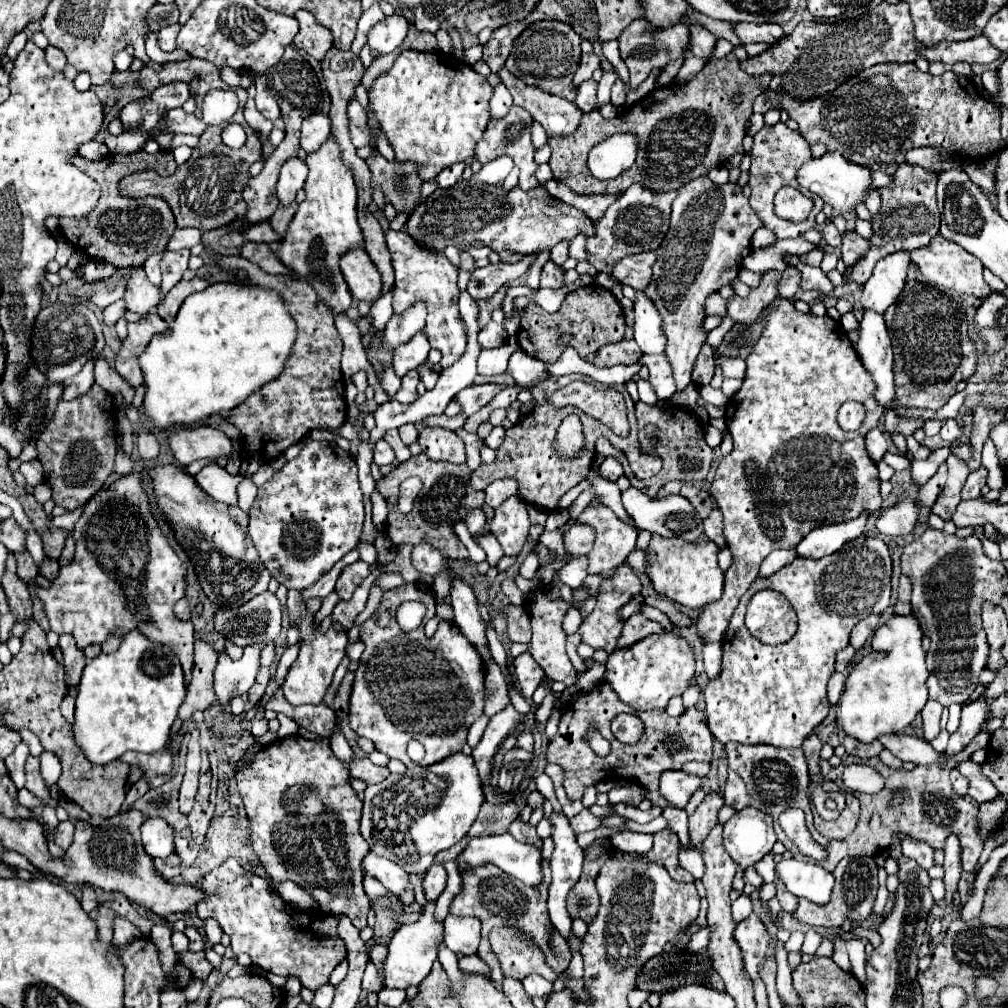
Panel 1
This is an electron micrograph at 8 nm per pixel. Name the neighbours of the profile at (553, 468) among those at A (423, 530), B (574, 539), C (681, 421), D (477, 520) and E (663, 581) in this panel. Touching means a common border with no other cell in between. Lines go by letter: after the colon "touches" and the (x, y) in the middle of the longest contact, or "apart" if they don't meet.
A: touches (472, 486)
B: apart
C: touches (639, 446)
D: apart
E: apart

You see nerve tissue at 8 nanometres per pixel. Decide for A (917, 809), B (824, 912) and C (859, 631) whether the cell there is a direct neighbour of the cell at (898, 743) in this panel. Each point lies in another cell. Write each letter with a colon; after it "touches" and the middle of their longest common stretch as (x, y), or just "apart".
A: touches (933, 762)
B: apart
C: apart

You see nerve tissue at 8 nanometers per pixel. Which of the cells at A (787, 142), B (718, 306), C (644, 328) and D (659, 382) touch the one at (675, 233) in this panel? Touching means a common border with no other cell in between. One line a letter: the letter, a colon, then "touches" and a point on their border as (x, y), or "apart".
A: touches (755, 212)
B: touches (705, 302)
C: touches (661, 317)
D: touches (672, 371)

